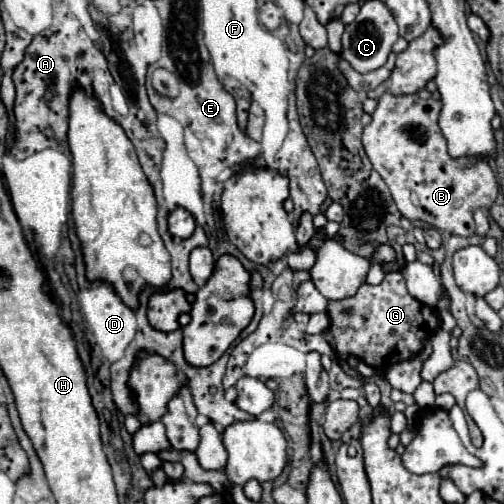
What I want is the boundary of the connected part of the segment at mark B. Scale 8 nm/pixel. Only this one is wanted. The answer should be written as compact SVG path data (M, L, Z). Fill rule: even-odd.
M385 91L379 99L377 109L373 111L371 123L363 129L363 147L373 163L375 171L383 177L389 187L389 193L401 211L403 217L415 221L421 219L441 231L449 231L455 235L473 235L473 211L477 207L489 209L497 197L497 181L483 157L451 157L447 151L447 139L439 129L439 113L441 103L435 99L419 99L419 95L393 95Z

